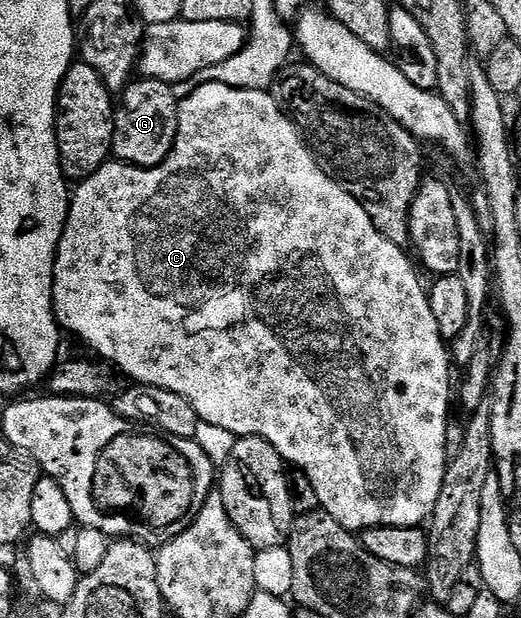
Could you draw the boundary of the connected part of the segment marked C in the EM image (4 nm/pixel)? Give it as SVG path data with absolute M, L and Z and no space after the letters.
M211 82L211 83L205 83L205 84L204 84L204 85L203 85L203 86L199 86L199 87L197 87L197 88L196 88L196 90L195 90L195 91L193 91L193 93L192 93L192 94L191 94L191 95L189 95L189 97L188 97L188 98L185 98L185 99L183 99L183 100L180 100L180 103L179 103L179 137L178 137L178 138L177 138L177 140L176 140L176 141L175 141L175 146L174 146L174 147L173 147L173 151L172 151L172 152L171 152L171 153L170 153L170 155L169 155L169 156L168 156L168 157L167 157L167 158L166 158L166 159L165 159L165 160L163 160L163 164L161 164L161 165L155 165L155 166L154 166L154 167L153 167L153 168L152 168L152 169L141 169L141 168L139 168L139 166L137 166L137 165L128 165L128 164L126 164L126 163L124 163L124 162L122 162L122 161L120 161L120 160L118 160L118 159L111 159L111 160L108 160L108 162L107 162L107 164L105 164L105 165L103 165L103 166L102 166L102 167L101 167L101 168L100 168L100 169L99 169L99 170L98 170L98 171L97 171L97 172L96 172L96 173L94 173L94 174L93 174L93 175L89 175L89 176L88 176L88 177L86 177L86 178L85 178L85 179L84 179L84 180L83 180L83 181L80 181L80 182L78 182L78 184L76 184L76 185L75 185L75 186L74 186L74 189L73 189L73 192L72 192L72 193L71 193L71 210L70 210L70 211L68 211L68 212L67 212L67 222L66 222L66 223L65 223L65 231L64 231L64 232L63 232L63 234L62 234L62 235L61 235L61 243L60 243L60 244L59 244L59 249L58 249L58 251L57 251L57 252L56 252L56 253L55 253L55 282L54 282L54 283L53 283L53 299L54 299L54 300L55 300L55 317L56 317L56 319L58 319L58 320L59 320L59 324L60 324L60 326L62 326L62 328L63 328L63 329L64 329L64 330L66 330L66 332L67 332L67 329L68 329L68 331L69 331L69 332L71 332L71 333L72 333L72 335L73 335L73 336L75 336L75 337L80 337L80 339L81 339L81 340L83 340L83 341L84 341L84 343L85 343L85 344L87 344L87 345L88 345L88 347L89 347L89 348L91 348L91 349L92 349L92 351L93 351L93 352L95 352L95 353L92 353L92 354L95 354L95 355L98 355L98 356L99 356L99 357L100 357L100 358L102 358L102 360L103 360L103 361L104 361L104 362L107 362L107 363L111 363L111 362L113 362L113 365L114 365L114 368L115 368L115 369L116 369L116 370L118 370L118 372L119 372L119 369L120 369L120 371L121 371L121 372L123 372L123 373L124 373L124 375L125 375L125 376L127 376L127 377L132 377L132 378L131 378L131 379L130 379L130 380L131 380L131 381L132 381L132 382L135 382L135 383L138 383L138 384L141 384L141 385L156 385L156 386L157 386L157 387L165 387L165 388L166 388L166 389L168 389L168 390L169 390L169 391L173 391L173 392L174 392L174 393L176 393L176 394L177 394L177 395L181 395L181 396L182 396L182 397L184 397L184 398L185 398L185 399L189 399L189 403L193 403L193 411L197 411L197 415L198 415L198 416L199 416L199 420L200 420L200 421L204 421L204 422L205 422L205 423L213 423L213 425L214 425L214 426L218 426L218 427L223 427L223 428L224 428L224 429L226 429L226 431L231 431L231 432L233 432L233 433L235 433L235 436L237 436L237 438L240 438L240 437L260 437L260 438L261 438L261 439L265 439L265 440L266 440L266 441L267 441L267 442L269 442L269 444L270 444L270 445L272 445L272 447L274 447L274 449L275 449L275 450L277 450L277 451L278 451L278 452L279 452L279 453L280 453L280 455L281 455L281 456L282 456L282 457L283 457L283 460L284 460L284 462L286 462L286 464L287 464L287 465L288 465L288 466L291 466L291 467L294 467L294 468L295 468L295 469L296 469L296 470L299 470L299 471L301 471L301 472L304 472L304 473L305 473L305 475L307 475L307 476L308 476L308 477L309 477L309 481L310 481L310 482L311 482L311 483L313 483L313 488L314 488L314 490L315 490L315 491L317 491L317 499L318 499L318 500L319 500L319 503L320 503L320 506L321 506L321 508L322 508L322 509L323 509L323 510L325 510L325 511L326 511L326 513L328 513L328 514L329 514L329 515L333 515L333 519L337 519L337 523L341 523L341 524L342 524L342 525L343 525L343 526L344 526L344 527L346 527L346 529L349 529L349 530L352 530L352 531L362 531L362 530L365 530L365 529L372 529L372 528L373 528L373 527L413 527L413 526L414 526L414 525L418 525L418 526L422 526L422 525L423 525L423 524L424 524L424 522L426 522L426 521L427 521L427 520L428 520L428 518L430 518L430 515L431 515L431 513L432 513L432 512L433 512L433 511L434 511L434 505L435 505L435 504L436 504L436 503L437 503L437 499L438 499L438 496L439 496L439 495L440 495L440 493L441 493L441 487L442 487L442 481L443 481L443 480L444 480L444 479L445 479L445 475L446 475L446 471L447 471L447 466L448 466L448 462L449 462L449 454L448 454L448 452L447 452L447 426L448 426L448 424L449 424L449 416L448 416L448 417L447 417L447 412L449 412L449 411L450 411L450 409L451 409L451 401L452 401L452 405L453 405L453 385L452 385L452 389L451 389L451 369L452 369L452 370L453 370L453 361L452 361L452 358L451 358L451 357L450 357L450 356L449 356L449 345L448 345L448 342L446 342L446 341L444 341L444 339L443 339L443 336L442 336L442 335L441 335L441 331L437 331L437 319L433 319L433 307L429 307L429 299L428 299L428 298L427 298L427 295L428 295L428 290L427 290L427 289L426 289L426 288L425 288L425 285L422 285L422 283L421 283L421 282L419 282L419 277L418 277L418 275L417 275L417 274L415 274L415 269L414 269L414 267L413 267L413 266L411 266L411 261L410 261L410 259L409 259L409 258L407 258L407 257L406 257L406 255L405 255L405 254L403 254L403 252L405 252L405 249L404 249L404 246L401 246L401 245L395 245L395 244L394 244L394 243L393 243L393 242L392 242L392 241L390 241L390 240L389 240L389 239L385 239L385 235L381 235L381 231L377 231L377 227L373 227L373 219L369 219L369 215L368 215L368 214L367 214L367 212L366 212L366 211L365 211L365 207L364 207L364 206L363 206L363 205L362 205L362 203L361 203L361 202L359 202L359 201L358 201L358 200L357 200L357 198L355 198L355 197L354 197L354 196L353 196L353 195L349 195L349 191L345 191L345 187L344 187L344 186L343 186L343 185L340 185L340 184L339 184L339 182L338 182L338 181L335 181L335 180L334 180L334 179L333 179L333 178L332 178L332 177L331 177L331 176L330 176L330 175L329 175L329 174L328 174L328 173L326 173L326 172L325 172L325 171L324 171L324 170L323 170L323 169L322 169L322 168L321 168L321 166L320 166L320 165L319 165L319 161L318 161L318 159L316 159L316 158L315 158L315 154L314 154L314 153L312 153L312 152L311 152L311 150L310 150L310 148L309 148L309 146L308 146L308 144L307 144L307 142L306 142L306 141L304 141L304 139L303 139L303 134L302 134L302 133L300 133L300 132L299 132L299 130L298 130L298 129L296 129L296 128L295 128L295 122L294 122L294 121L292 121L292 120L291 120L291 118L290 118L290 117L288 117L288 116L287 116L287 114L286 114L286 113L284 113L284 112L283 112L283 107L282 107L282 105L280 105L280 104L279 104L279 102L278 102L278 101L276 101L276 100L275 100L275 98L274 98L274 96L272 96L272 94L271 94L271 93L270 93L270 92L267 92L267 91L266 91L266 92L263 92L263 91L261 91L261 90L241 90L241 89L238 89L238 88L237 88L237 87L231 87L231 86L226 86L226 85L225 85L225 83L221 83L221 82Z

